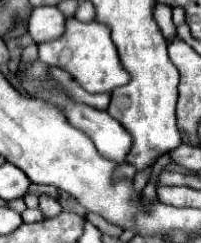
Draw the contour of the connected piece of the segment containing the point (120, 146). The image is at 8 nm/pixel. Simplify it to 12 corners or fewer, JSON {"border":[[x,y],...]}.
{"border":[[57,103],[73,127],[93,139],[101,155],[125,163],[133,137],[107,111],[69,103]]}

